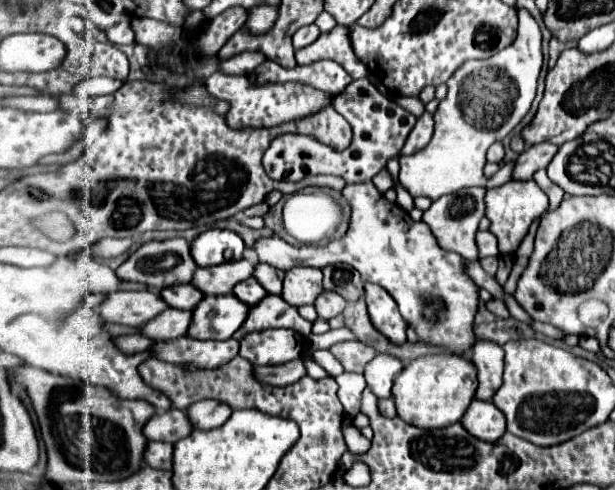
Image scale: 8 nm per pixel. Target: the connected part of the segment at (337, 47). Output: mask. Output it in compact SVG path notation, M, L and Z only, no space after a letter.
M337 25L331 33L323 33L313 45L295 51L295 59L297 65L311 65L315 61L331 59L337 61L353 79L367 75L367 67L353 55L349 33L341 25Z

